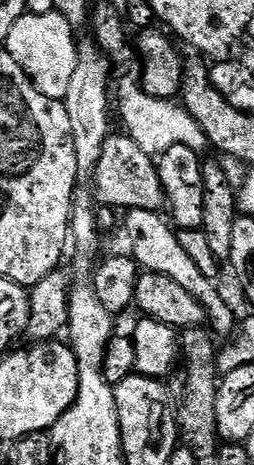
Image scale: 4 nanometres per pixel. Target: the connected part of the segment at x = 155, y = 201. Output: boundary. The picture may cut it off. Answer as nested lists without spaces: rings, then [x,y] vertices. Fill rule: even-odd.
[[[125,132],[111,133],[100,148],[100,160],[92,175],[92,198],[98,206],[113,206],[119,212],[128,210],[161,211],[167,205],[164,184],[158,175],[158,163]]]

